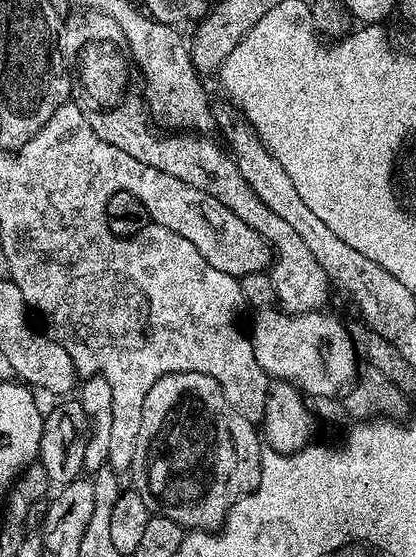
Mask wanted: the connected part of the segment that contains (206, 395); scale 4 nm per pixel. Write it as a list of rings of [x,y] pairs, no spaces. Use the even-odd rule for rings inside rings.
[[[171,372],[154,386],[150,386],[150,394],[146,394],[146,402],[142,402],[142,426],[139,427],[138,446],[135,447],[134,462],[130,469],[130,477],[134,483],[134,490],[146,502],[149,513],[165,516],[174,522],[178,522],[186,530],[216,530],[223,525],[228,511],[234,506],[234,502],[242,496],[248,495],[256,487],[260,480],[260,454],[262,451],[262,436],[257,425],[242,415],[239,410],[226,398],[222,386],[213,376],[207,376],[201,372]]]

